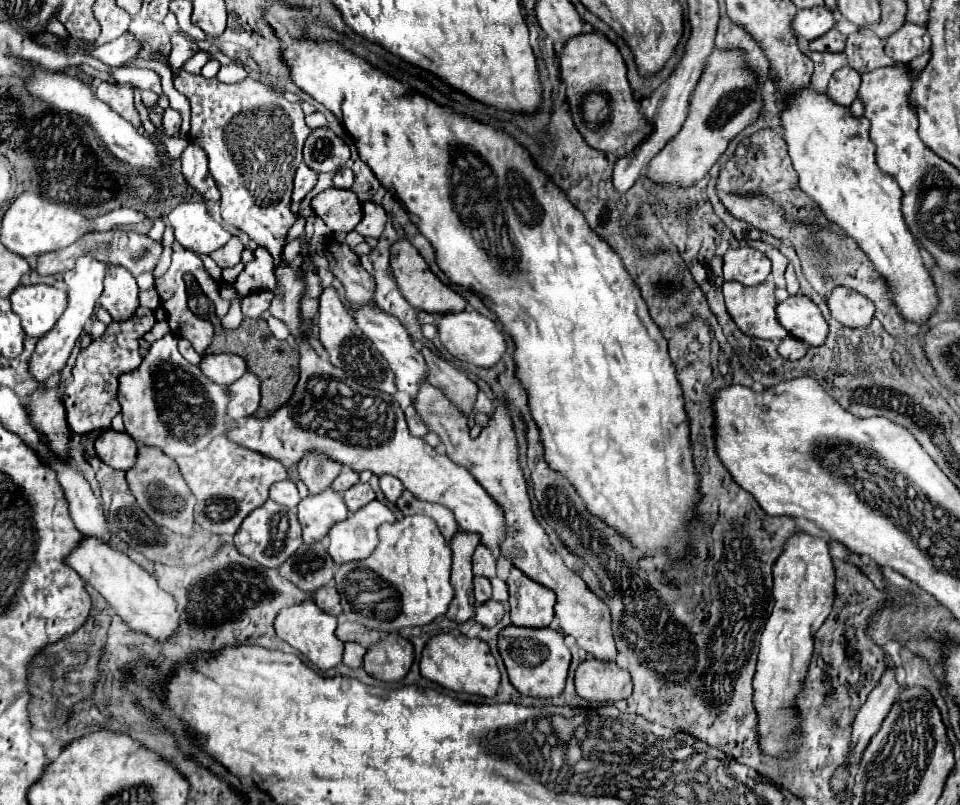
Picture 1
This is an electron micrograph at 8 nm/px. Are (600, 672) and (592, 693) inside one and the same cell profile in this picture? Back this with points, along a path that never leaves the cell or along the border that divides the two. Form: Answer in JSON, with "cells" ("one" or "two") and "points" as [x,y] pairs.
{"cells":"one","points":[[603,684]]}

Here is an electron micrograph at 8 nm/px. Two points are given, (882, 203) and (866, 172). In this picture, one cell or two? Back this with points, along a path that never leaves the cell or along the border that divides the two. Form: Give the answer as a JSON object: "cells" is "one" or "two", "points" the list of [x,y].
{"cells":"one","points":[[873,185]]}

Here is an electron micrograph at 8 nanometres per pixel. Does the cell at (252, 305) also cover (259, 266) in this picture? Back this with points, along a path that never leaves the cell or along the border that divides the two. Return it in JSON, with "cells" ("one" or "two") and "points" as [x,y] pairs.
{"cells":"two","points":[[245,297],[247,296],[247,294],[251,294],[251,292],[256,292],[257,288],[262,288],[271,291],[274,295]]}

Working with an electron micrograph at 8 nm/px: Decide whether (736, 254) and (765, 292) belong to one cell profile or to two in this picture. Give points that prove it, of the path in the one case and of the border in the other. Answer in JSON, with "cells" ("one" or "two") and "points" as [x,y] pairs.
{"cells":"two","points":[[724,281],[740,282],[741,284],[743,284],[743,286],[756,286],[757,284],[761,284],[761,282],[766,282],[769,278]]}

